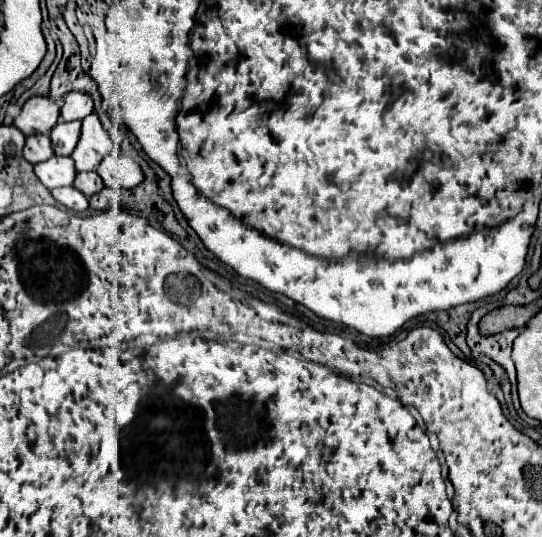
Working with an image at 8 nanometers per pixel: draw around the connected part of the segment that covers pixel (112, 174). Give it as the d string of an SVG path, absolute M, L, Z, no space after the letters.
M115 149L99 163L97 175L111 189L133 189L143 181L141 167L131 157L127 157L121 149Z

